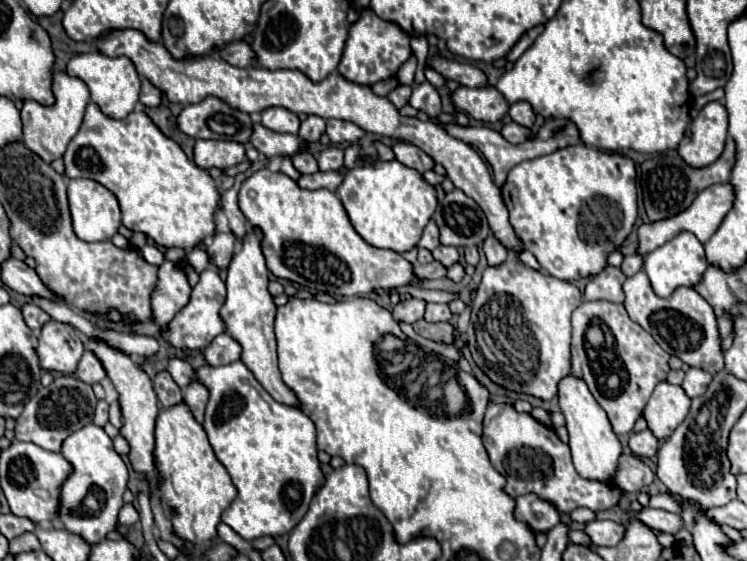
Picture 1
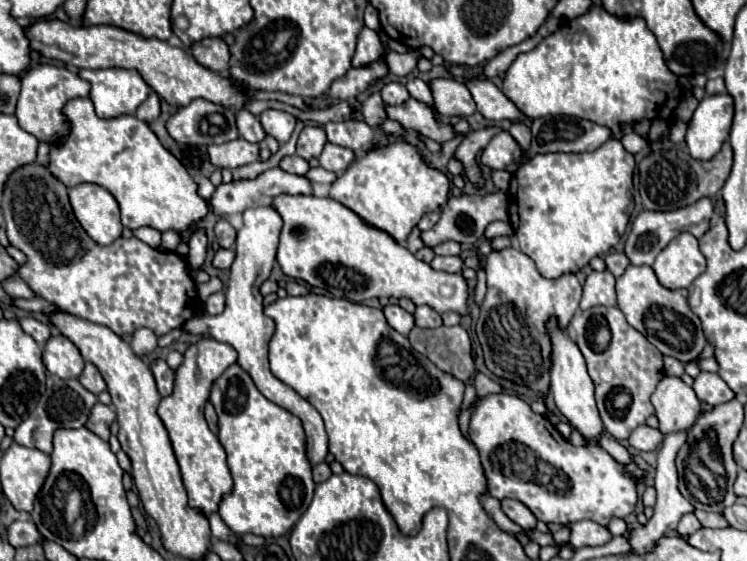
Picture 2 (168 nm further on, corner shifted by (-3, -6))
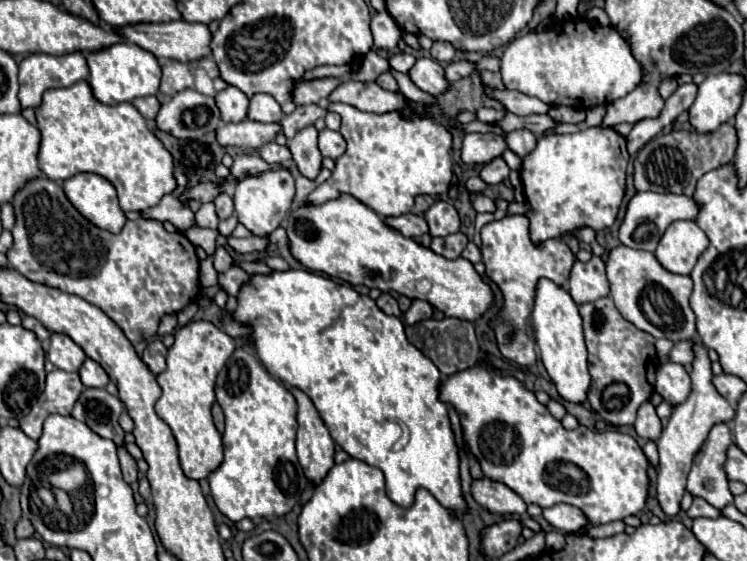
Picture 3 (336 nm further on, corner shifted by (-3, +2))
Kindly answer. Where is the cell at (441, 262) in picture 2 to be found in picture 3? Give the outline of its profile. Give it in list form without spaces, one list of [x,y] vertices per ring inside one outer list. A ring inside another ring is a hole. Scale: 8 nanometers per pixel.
[[[456,232],[452,236],[442,236],[442,238],[432,238],[432,244],[430,248],[444,256],[444,258],[458,258],[462,254],[462,250],[466,248],[468,244],[468,238],[462,234],[462,232]]]

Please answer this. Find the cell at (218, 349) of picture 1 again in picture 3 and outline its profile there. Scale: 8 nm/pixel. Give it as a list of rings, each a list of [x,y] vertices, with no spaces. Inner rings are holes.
[[[194,320],[174,334],[174,344],[168,348],[166,370],[156,376],[162,396],[156,402],[158,416],[172,428],[178,442],[180,464],[188,478],[202,480],[222,462],[222,436],[214,428],[210,408],[216,400],[214,384],[220,368],[232,356],[236,340],[208,320]]]

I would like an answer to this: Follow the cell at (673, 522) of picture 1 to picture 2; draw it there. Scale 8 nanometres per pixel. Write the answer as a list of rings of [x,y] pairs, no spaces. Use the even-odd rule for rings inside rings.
[[[684,514],[680,518],[680,524],[676,528],[676,532],[682,536],[682,538],[688,538],[692,532],[696,532],[698,528],[702,528],[702,524],[698,522],[698,518],[694,514]]]

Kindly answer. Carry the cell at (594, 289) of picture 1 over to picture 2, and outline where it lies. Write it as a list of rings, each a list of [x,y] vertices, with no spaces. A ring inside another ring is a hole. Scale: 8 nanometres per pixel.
[[[604,270],[604,272],[592,272],[586,278],[584,284],[584,294],[582,294],[582,302],[580,308],[588,310],[592,306],[604,304],[604,306],[616,306],[616,278],[612,276],[612,272]]]

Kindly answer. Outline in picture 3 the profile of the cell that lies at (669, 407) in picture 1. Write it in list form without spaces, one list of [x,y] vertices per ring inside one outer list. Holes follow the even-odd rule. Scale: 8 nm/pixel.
[[[664,362],[656,370],[656,392],[662,394],[662,398],[674,406],[684,402],[690,394],[690,376],[684,370],[682,364],[676,362]]]

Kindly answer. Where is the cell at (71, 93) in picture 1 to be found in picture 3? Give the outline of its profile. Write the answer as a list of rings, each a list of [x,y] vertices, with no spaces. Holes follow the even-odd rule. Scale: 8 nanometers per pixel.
[[[34,52],[26,56],[18,68],[18,98],[22,102],[22,108],[36,108],[48,88],[72,86],[78,80],[88,78],[88,64],[84,52],[68,52],[62,56]]]

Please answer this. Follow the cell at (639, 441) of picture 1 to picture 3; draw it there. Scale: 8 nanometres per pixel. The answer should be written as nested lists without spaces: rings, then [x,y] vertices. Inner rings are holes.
[[[650,402],[648,404],[642,404],[638,408],[638,416],[636,416],[636,422],[634,422],[634,430],[644,440],[658,440],[660,438],[662,422],[660,422],[660,418],[656,414],[656,408]]]

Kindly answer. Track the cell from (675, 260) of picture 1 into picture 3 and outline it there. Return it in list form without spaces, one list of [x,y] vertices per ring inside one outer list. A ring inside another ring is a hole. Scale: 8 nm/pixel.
[[[678,220],[668,226],[658,248],[656,258],[674,274],[690,274],[698,256],[708,248],[706,234],[692,220]]]

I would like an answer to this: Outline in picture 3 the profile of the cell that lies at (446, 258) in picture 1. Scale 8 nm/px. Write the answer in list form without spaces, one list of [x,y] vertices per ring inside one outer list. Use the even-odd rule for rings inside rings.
[[[438,200],[436,204],[432,204],[432,208],[428,208],[428,212],[424,212],[424,218],[428,220],[430,236],[448,236],[460,230],[458,212],[448,202]]]

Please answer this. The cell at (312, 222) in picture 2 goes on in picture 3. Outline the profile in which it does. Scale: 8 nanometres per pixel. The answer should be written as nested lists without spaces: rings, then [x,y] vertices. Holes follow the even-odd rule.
[[[340,196],[322,206],[302,206],[288,214],[286,232],[292,256],[308,270],[340,278],[350,284],[364,284],[382,292],[398,292],[410,300],[426,300],[444,316],[474,322],[492,304],[494,292],[464,258],[448,260],[430,248],[402,236],[352,196]]]

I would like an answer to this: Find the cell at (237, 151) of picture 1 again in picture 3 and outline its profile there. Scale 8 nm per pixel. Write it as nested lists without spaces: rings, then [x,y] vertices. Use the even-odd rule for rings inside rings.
[[[246,118],[244,122],[236,122],[236,124],[220,124],[216,136],[222,146],[258,148],[262,144],[272,142],[278,132],[282,132],[280,124],[260,124]]]

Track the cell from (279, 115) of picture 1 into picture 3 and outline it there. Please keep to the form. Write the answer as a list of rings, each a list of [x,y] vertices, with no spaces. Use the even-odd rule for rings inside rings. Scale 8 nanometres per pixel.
[[[260,92],[260,94],[250,98],[248,118],[256,120],[256,122],[280,122],[282,108],[280,108],[280,104],[272,96]]]

